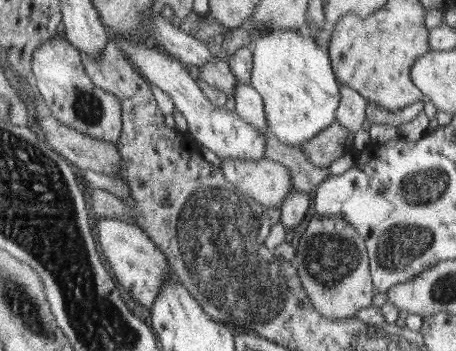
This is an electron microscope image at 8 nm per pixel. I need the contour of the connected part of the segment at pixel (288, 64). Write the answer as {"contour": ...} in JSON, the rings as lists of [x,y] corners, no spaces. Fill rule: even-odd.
{"contour":[[[278,29],[251,41],[252,66],[249,84],[262,100],[262,110],[268,132],[272,137],[287,146],[300,147],[317,137],[333,124],[341,95],[330,63],[329,52],[321,50],[317,42],[303,32]]]}

